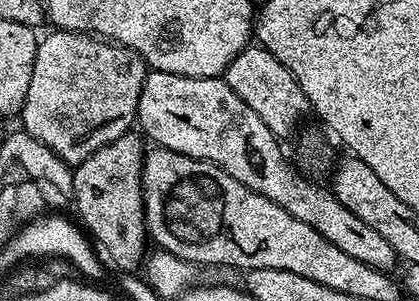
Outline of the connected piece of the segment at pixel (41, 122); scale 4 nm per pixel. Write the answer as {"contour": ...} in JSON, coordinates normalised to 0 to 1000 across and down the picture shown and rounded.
{"contour":[[[122,103],[112,126],[100,126],[79,196],[79,249],[69,272],[69,316],[50,379],[53,439],[79,449],[107,488],[117,488],[158,548],[191,548],[222,502],[270,475],[315,425],[325,399],[322,372],[346,276],[356,223],[341,189],[296,150],[272,146],[212,110],[153,110]]]}

